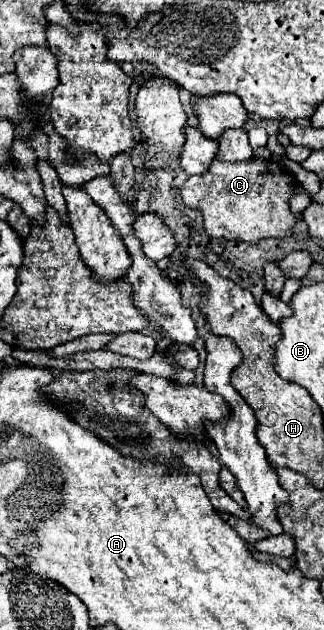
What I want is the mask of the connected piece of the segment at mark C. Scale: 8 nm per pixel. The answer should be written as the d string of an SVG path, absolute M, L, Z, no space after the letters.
M214 158L204 174L190 176L184 182L182 200L192 208L202 210L204 228L210 236L258 242L262 238L284 238L294 232L294 226L302 218L290 210L290 200L298 192L302 192L302 186L274 160L250 158L226 164Z

